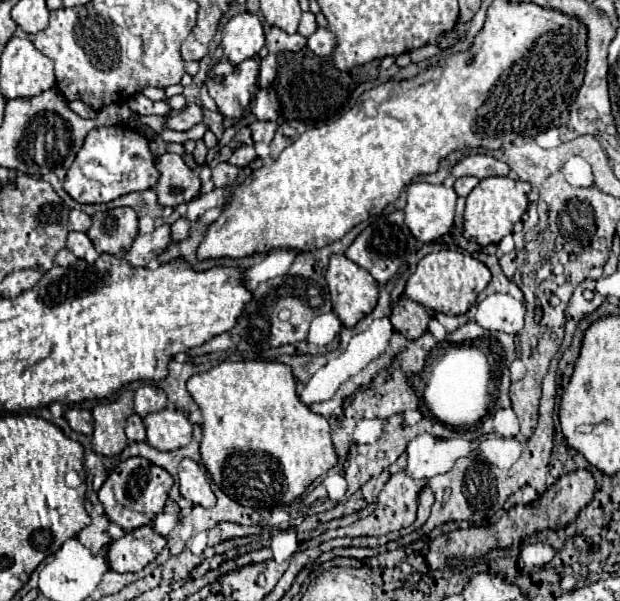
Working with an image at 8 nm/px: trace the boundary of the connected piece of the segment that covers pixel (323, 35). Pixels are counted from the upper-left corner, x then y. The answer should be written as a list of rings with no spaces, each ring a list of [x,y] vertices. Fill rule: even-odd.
[[[318,27],[318,31],[308,37],[308,47],[320,57],[328,57],[336,47],[336,35],[330,29]]]

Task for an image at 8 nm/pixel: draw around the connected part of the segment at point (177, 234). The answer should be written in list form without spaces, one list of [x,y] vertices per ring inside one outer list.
[[[182,215],[182,217],[176,219],[174,225],[172,225],[172,239],[174,239],[174,241],[182,241],[182,239],[188,237],[188,231],[190,231],[190,221]]]

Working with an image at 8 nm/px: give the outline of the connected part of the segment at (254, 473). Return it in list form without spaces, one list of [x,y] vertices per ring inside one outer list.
[[[224,361],[218,367],[192,375],[186,383],[198,405],[204,425],[200,455],[212,481],[234,501],[254,509],[282,507],[300,497],[306,487],[336,465],[336,451],[330,441],[330,425],[322,415],[312,413],[296,395],[292,369],[270,361]]]

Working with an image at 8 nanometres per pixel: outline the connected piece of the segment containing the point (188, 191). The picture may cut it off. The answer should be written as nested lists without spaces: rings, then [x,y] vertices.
[[[164,153],[156,159],[160,179],[156,185],[162,207],[178,207],[200,195],[200,177],[182,161],[180,155]]]

